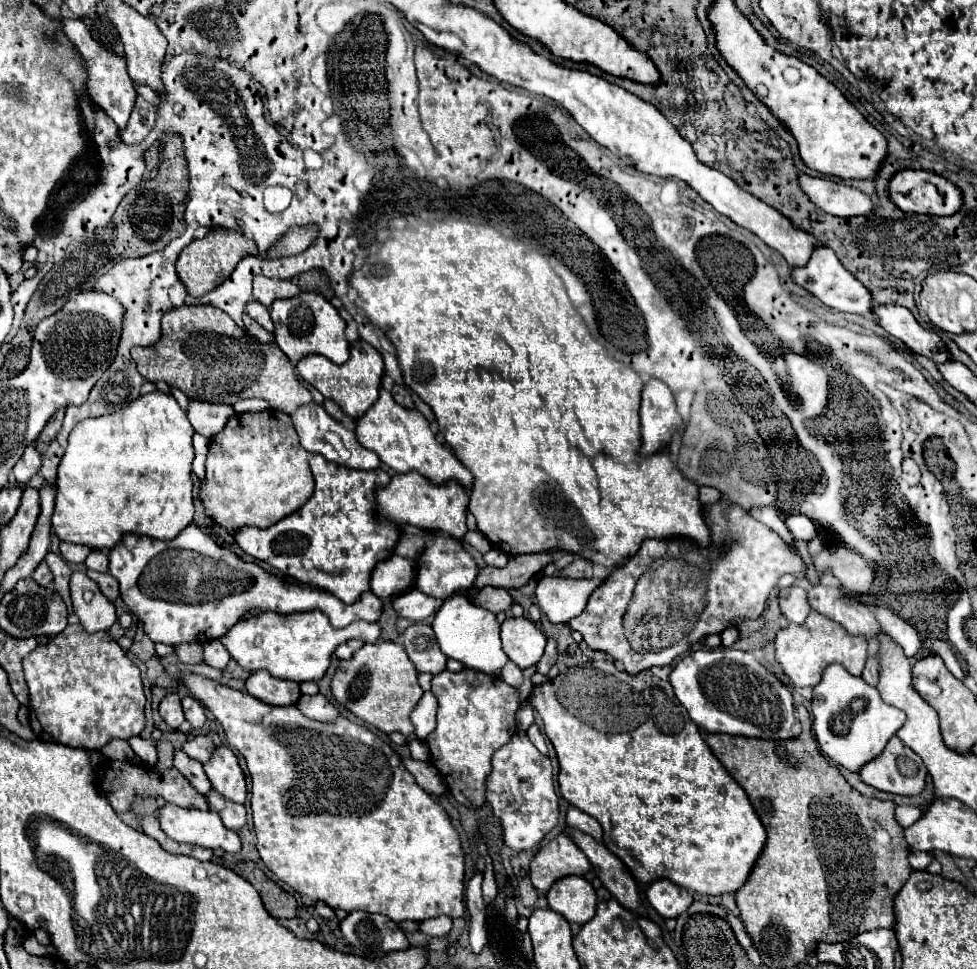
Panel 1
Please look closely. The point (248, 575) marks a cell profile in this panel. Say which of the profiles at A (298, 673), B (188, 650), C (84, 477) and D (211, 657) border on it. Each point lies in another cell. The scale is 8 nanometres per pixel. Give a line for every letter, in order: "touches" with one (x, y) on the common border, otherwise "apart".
A: touches (301, 611)
B: touches (189, 641)
C: touches (149, 536)
D: touches (210, 640)

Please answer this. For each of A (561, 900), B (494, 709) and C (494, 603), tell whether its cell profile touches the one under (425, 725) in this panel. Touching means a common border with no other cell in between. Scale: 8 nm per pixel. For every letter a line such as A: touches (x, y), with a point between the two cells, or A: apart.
A: apart
B: touches (436, 714)
C: apart

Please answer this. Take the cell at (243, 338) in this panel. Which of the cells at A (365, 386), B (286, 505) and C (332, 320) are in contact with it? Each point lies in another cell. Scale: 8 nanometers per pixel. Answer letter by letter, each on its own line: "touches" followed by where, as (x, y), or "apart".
A: touches (299, 377)
B: touches (281, 411)
C: touches (285, 355)

